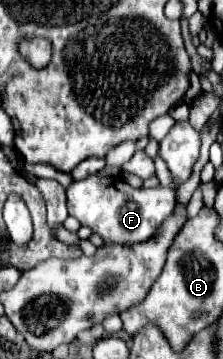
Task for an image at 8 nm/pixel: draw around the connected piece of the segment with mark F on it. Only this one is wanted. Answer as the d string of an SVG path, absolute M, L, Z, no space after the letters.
M86 177L82 181L72 181L66 189L68 193L68 213L76 217L82 225L90 227L104 239L104 245L118 243L118 245L134 245L144 243L158 227L172 215L176 207L174 189L156 187L156 189L132 189L120 177Z

